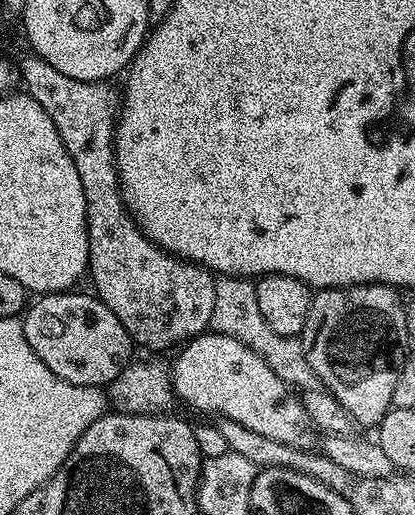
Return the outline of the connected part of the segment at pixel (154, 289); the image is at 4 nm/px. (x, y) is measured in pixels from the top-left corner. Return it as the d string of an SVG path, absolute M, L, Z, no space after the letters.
M29 54L25 61L20 61L21 78L24 87L43 110L47 110L47 118L55 122L55 130L67 150L67 154L75 162L75 170L79 174L79 182L85 195L85 217L87 218L87 238L89 239L88 275L93 275L95 295L103 301L123 322L123 330L127 330L130 341L134 345L142 344L145 348L154 348L161 352L172 344L180 345L194 336L200 336L211 325L211 310L215 310L215 286L217 280L214 273L200 264L193 264L179 256L164 252L157 243L145 237L137 221L121 198L121 182L117 174L115 159L115 133L117 117L121 110L122 93L112 88L112 83L103 80L76 80L67 78L67 74L59 74L55 66L51 66L42 56Z

